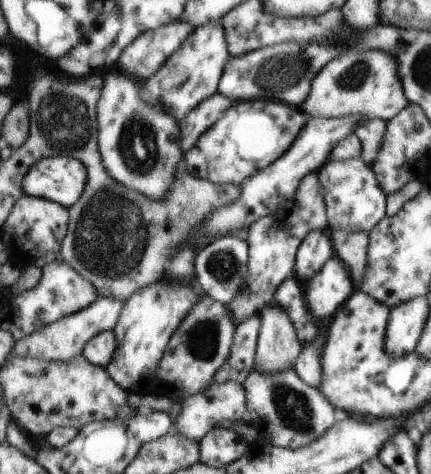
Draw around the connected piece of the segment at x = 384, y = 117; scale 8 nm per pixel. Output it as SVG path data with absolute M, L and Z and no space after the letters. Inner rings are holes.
M385 50L345 51L325 65L321 74L317 74L317 82L313 82L313 94L305 98L301 110L305 110L308 117L359 116L385 122L392 120L409 105L397 70L397 58Z

